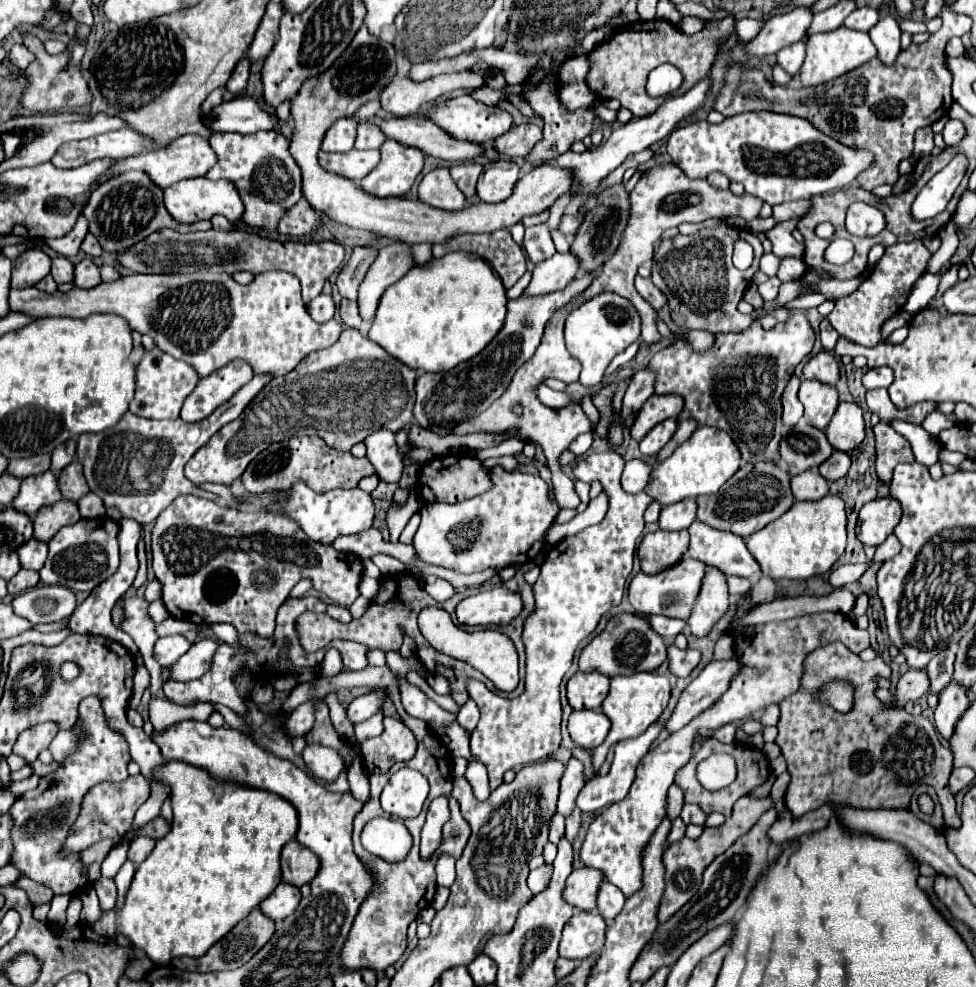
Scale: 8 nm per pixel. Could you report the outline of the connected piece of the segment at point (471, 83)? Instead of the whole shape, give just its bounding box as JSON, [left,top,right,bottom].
[380,71,484,117]

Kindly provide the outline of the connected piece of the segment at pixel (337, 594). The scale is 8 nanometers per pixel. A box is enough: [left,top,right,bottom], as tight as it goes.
[152,495,362,637]

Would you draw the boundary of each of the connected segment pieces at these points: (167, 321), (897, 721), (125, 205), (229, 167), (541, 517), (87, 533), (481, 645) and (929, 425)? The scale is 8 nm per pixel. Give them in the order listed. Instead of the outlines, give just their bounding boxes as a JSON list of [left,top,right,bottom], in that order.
[[10,271,342,377],[776,643,960,827],[82,171,212,253],[206,131,302,231],[414,467,560,573],[40,517,118,591],[418,607,518,691],[922,411,956,435]]

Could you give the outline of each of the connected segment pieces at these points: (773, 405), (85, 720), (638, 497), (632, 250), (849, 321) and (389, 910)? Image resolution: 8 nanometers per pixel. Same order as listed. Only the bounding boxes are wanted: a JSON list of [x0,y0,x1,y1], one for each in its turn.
[[650,311,814,461],[8,697,130,895],[468,451,654,791],[572,163,762,344],[828,241,930,347],[342,775,436,971]]

